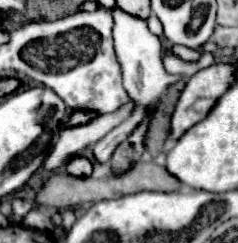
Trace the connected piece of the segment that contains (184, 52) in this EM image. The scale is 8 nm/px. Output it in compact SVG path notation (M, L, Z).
M174 45L171 48L171 52L180 56L186 62L197 62L201 56L199 51L192 50L182 45Z

